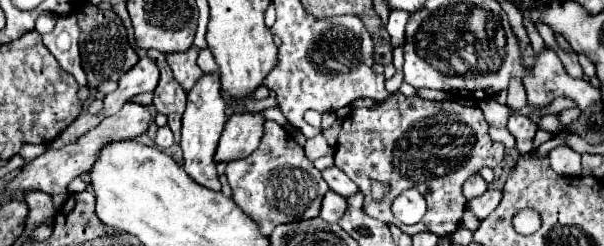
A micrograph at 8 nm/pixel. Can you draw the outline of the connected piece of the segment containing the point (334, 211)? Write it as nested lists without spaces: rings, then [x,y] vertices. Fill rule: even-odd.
[[[327,191],[323,197],[323,207],[321,207],[321,217],[327,223],[337,223],[341,215],[345,213],[345,197],[337,195],[335,191]]]

